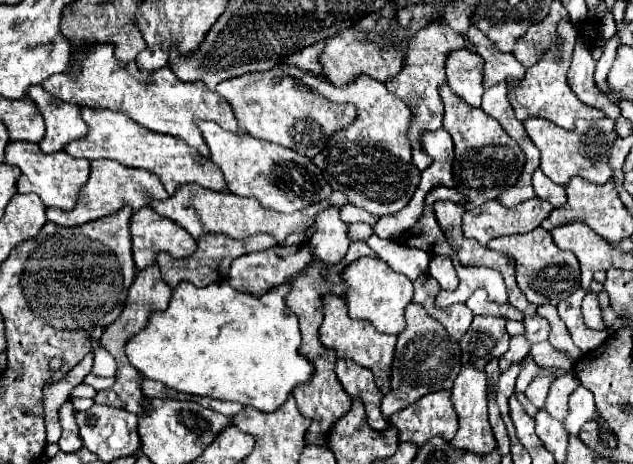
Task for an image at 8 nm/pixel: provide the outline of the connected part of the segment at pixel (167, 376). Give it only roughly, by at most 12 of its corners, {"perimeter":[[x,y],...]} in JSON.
{"perimeter":[[187,281],[125,345],[169,389],[277,411],[315,373],[285,303]]}

